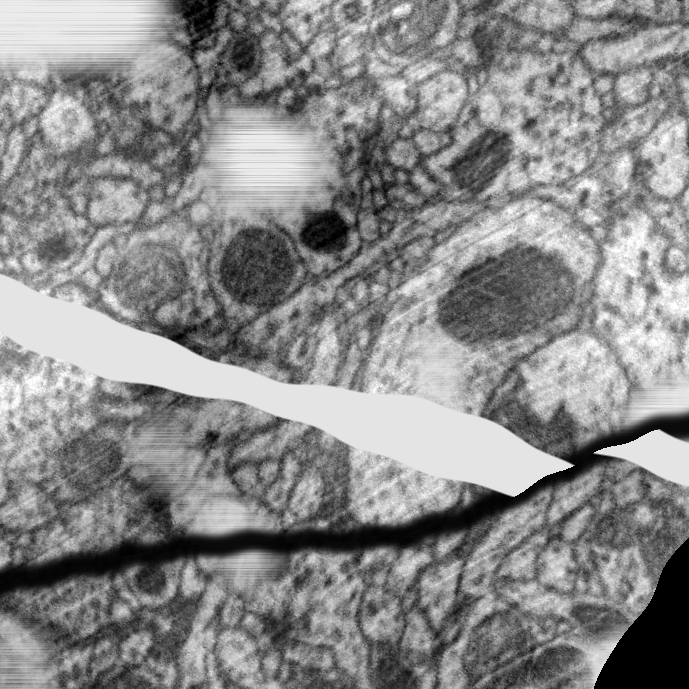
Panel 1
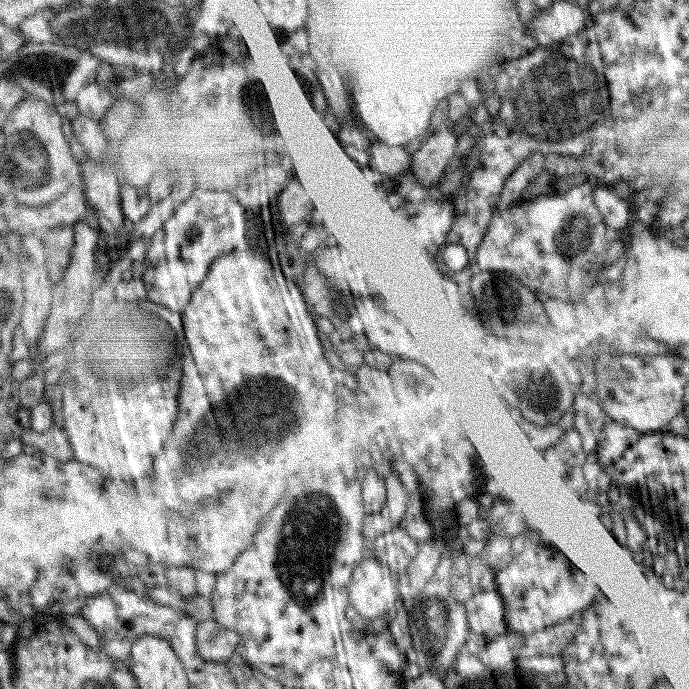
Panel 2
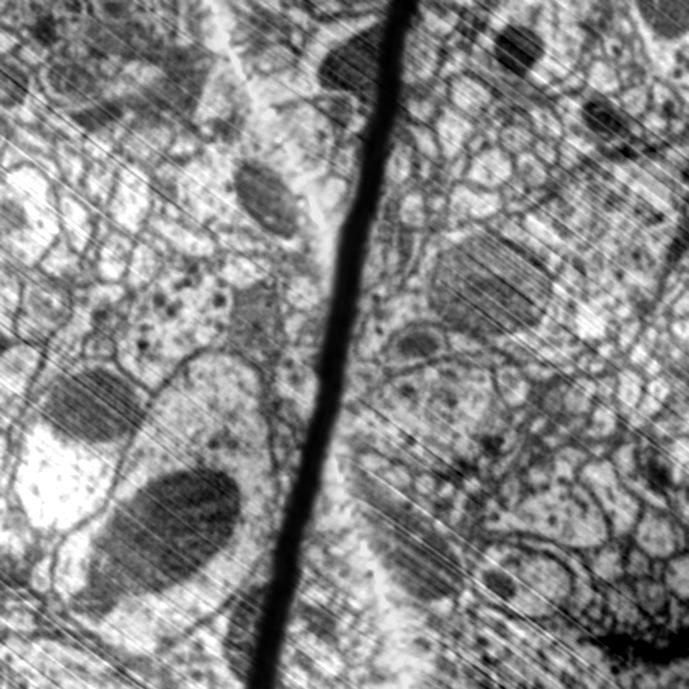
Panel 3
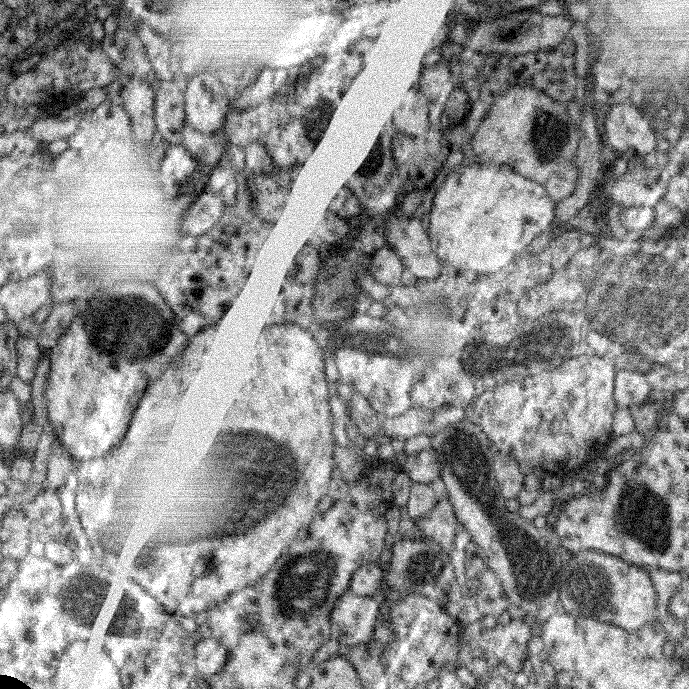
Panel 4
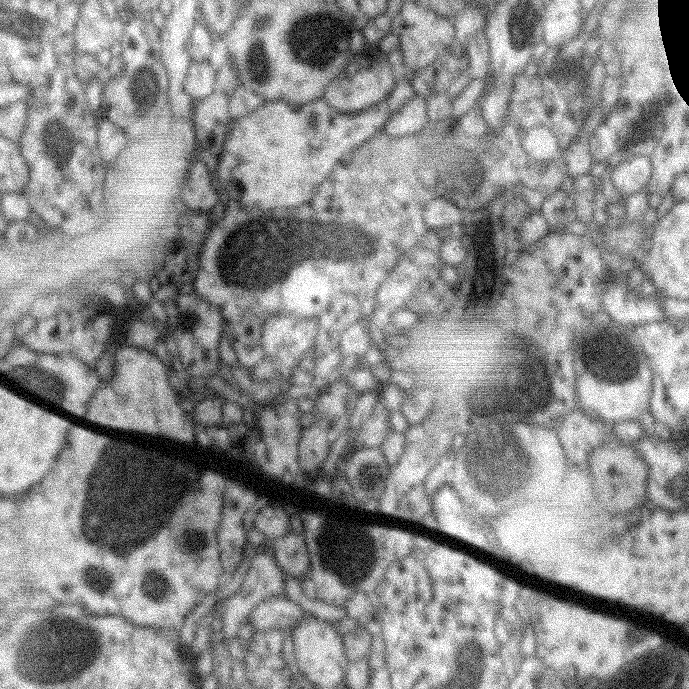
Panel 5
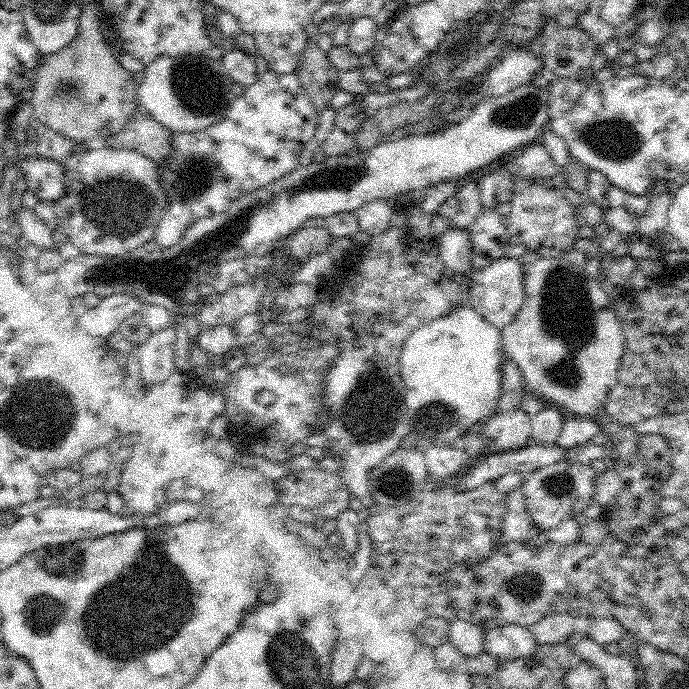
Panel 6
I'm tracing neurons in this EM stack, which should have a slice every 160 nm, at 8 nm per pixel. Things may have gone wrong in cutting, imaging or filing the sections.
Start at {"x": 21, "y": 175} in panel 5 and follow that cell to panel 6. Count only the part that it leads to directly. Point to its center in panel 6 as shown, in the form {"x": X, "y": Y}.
{"x": 514, "y": 641}

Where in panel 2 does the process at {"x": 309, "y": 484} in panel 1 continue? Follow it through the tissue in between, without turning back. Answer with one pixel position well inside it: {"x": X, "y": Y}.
{"x": 296, "y": 202}

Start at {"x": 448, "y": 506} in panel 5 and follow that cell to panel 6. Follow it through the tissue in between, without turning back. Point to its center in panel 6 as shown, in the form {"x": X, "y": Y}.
{"x": 38, "y": 234}

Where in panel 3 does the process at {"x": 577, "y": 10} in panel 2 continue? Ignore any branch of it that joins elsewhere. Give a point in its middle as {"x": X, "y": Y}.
{"x": 471, "y": 204}

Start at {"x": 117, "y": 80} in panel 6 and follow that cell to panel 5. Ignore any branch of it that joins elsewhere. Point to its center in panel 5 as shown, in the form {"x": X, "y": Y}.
{"x": 619, "y": 479}

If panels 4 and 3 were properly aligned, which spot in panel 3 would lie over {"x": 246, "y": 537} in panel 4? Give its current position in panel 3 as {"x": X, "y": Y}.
{"x": 200, "y": 583}

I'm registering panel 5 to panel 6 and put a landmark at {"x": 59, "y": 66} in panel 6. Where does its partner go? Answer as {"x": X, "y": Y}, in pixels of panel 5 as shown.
{"x": 647, "y": 494}

